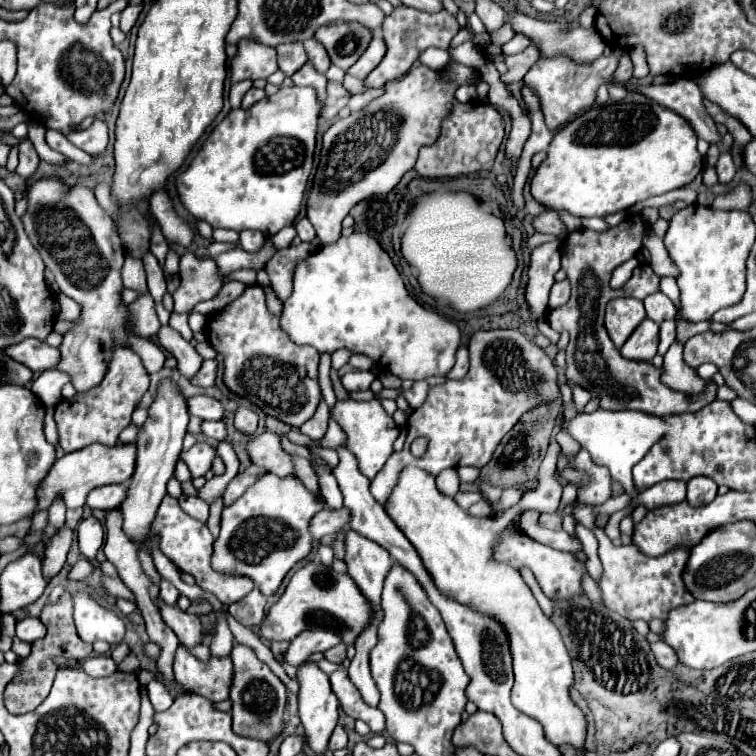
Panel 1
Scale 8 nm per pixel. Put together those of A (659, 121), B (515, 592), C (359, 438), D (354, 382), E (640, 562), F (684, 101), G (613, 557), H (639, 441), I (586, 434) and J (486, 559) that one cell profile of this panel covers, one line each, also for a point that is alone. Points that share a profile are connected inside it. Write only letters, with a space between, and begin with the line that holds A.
A
B J
C
D
E G
F
H I

